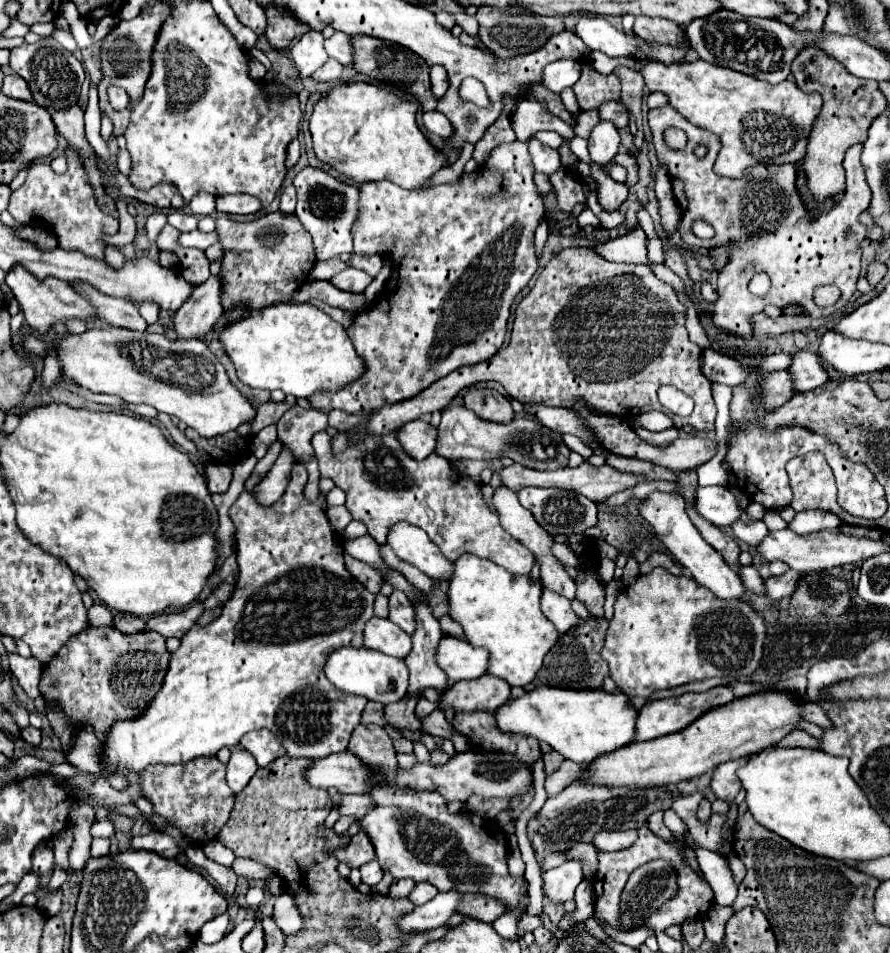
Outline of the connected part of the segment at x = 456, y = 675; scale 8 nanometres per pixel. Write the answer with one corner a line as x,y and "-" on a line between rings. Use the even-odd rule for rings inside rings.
443,636
443,640
439,642
437,660
451,682
475,680
487,674
489,650
471,646
469,642
453,636

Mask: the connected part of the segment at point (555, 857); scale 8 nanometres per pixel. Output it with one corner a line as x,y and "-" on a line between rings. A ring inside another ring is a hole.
565,852
549,854
549,856
545,856
543,862
541,862
541,870
545,872
545,870
549,870
549,868
555,868
555,866
559,866
561,862
565,862

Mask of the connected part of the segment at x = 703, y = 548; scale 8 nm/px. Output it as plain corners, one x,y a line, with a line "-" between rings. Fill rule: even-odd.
651,492
639,506
639,514
653,526
655,536
661,540
661,544
667,548
667,552
683,566
687,568
695,580
715,592
719,598
741,598
745,586
741,584
741,578
723,562
719,552
707,544
699,530
691,524
689,516
685,514
685,500
679,494
663,494
663,492

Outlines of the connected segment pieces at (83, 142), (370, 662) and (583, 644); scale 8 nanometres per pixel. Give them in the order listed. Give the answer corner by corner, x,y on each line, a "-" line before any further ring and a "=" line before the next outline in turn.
79,106
75,108
67,108
63,112
55,112
53,114
57,132
67,140
69,148
75,150
75,154
83,160
83,168
87,172
87,184
93,188
93,194
97,198
99,208
105,214
117,216
117,208
113,198
109,198
105,194
103,182
101,182
101,172
97,170
97,162
95,162
95,152
89,146
87,138
85,138
85,128
83,128
83,110
=
339,648
335,650
327,664
325,664
325,676
335,684
339,690
347,694
359,694
367,696
369,700
381,702
381,704
391,704
399,702
407,694
409,686
409,670
403,660
369,650
369,648
=
591,620
583,622
579,628
563,634
555,648
545,656
543,668
537,676
537,684
559,686
559,688
573,688
573,690
601,690
601,682
607,674
607,662
601,660
601,646
603,634
607,632
607,620

